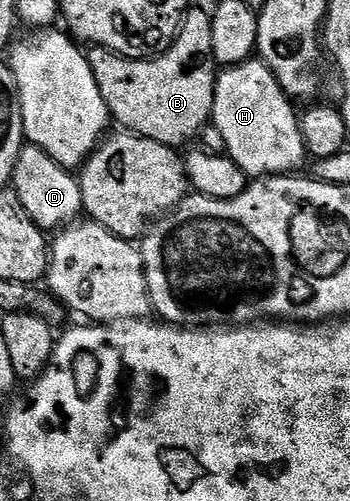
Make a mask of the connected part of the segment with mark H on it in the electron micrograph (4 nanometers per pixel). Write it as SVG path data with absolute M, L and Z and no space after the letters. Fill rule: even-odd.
M251 58L238 66L227 67L219 73L213 96L211 123L224 139L227 157L230 157L247 177L284 176L297 171L294 169L300 167L303 160L307 159L300 118L293 106L295 105L280 88L272 71L261 59Z

